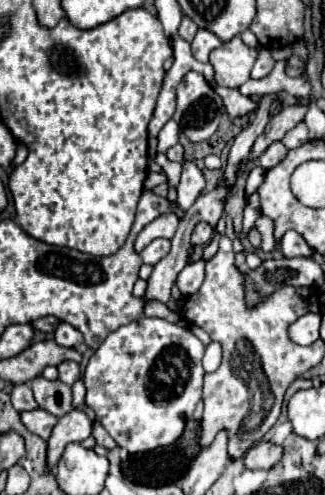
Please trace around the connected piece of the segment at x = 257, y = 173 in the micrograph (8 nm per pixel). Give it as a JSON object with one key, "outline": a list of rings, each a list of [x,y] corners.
{"outline":[[[256,166],[256,168],[250,170],[250,174],[248,174],[248,178],[246,178],[246,188],[244,188],[244,198],[246,198],[246,202],[248,202],[248,198],[262,186],[264,176],[266,176],[266,170],[260,168],[260,166]]]}

